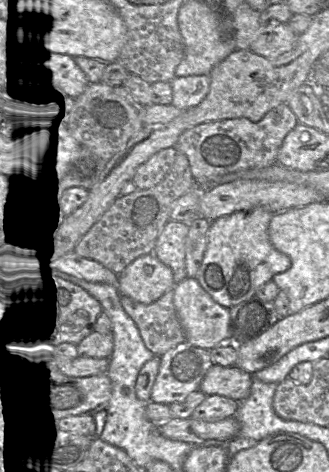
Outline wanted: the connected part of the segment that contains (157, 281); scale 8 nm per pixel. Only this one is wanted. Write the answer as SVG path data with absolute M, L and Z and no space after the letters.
M153 253L138 257L117 276L120 295L143 304L155 302L175 286L172 269Z

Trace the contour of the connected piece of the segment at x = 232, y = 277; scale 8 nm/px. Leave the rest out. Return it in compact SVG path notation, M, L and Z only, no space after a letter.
M256 207L211 221L207 248L196 279L213 300L225 308L229 309L251 299L258 288L274 275L290 268L289 256L278 251L269 239L268 226L272 217L271 211Z

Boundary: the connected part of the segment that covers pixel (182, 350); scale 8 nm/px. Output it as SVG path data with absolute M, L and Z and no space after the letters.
M187 341L178 344L160 356L150 402L169 405L184 399L199 390L204 375L212 365L209 350Z

